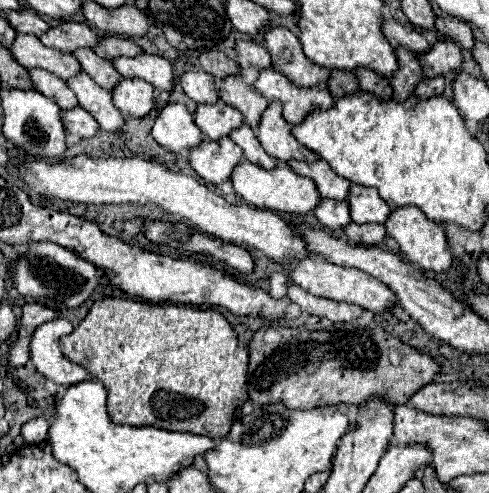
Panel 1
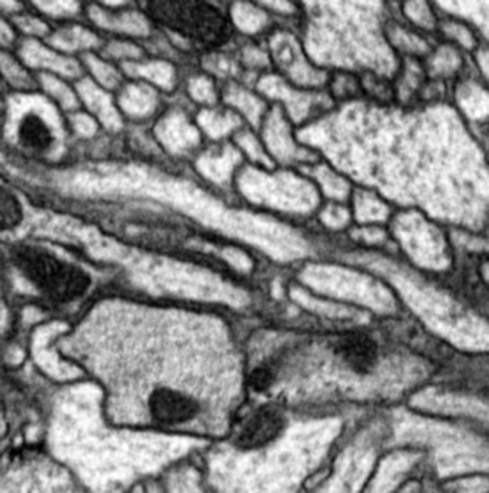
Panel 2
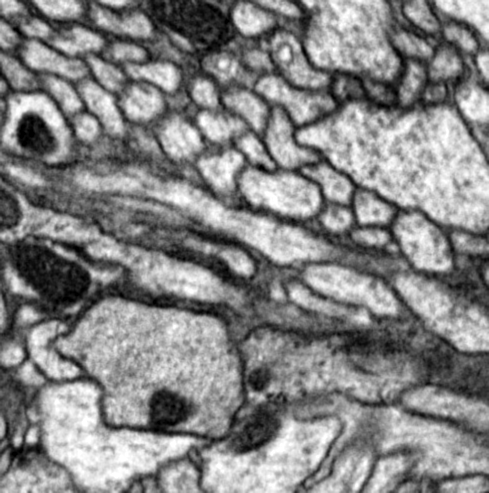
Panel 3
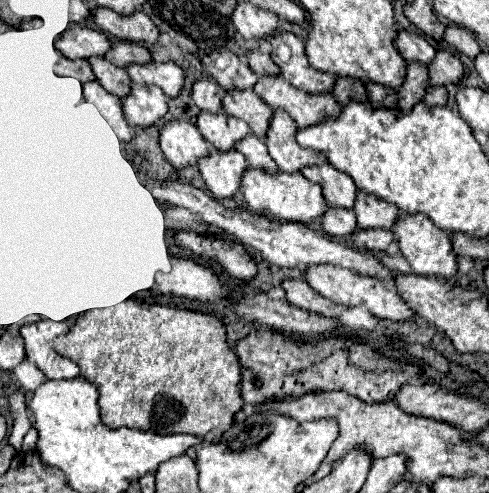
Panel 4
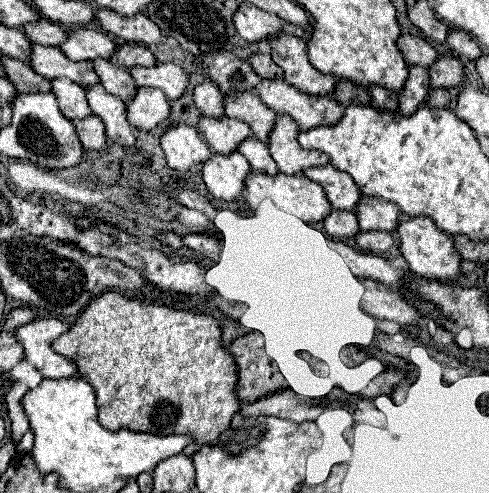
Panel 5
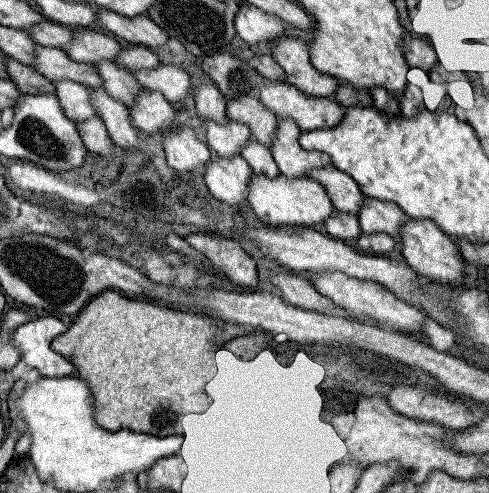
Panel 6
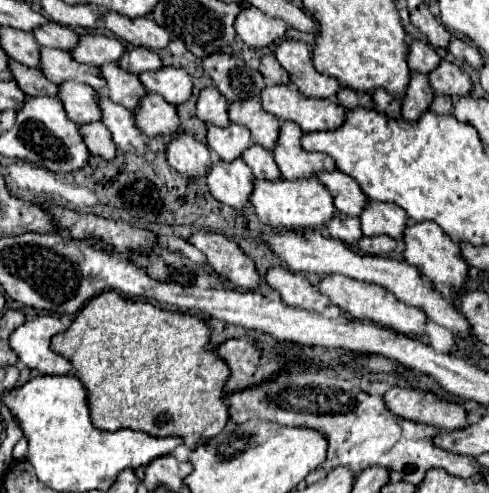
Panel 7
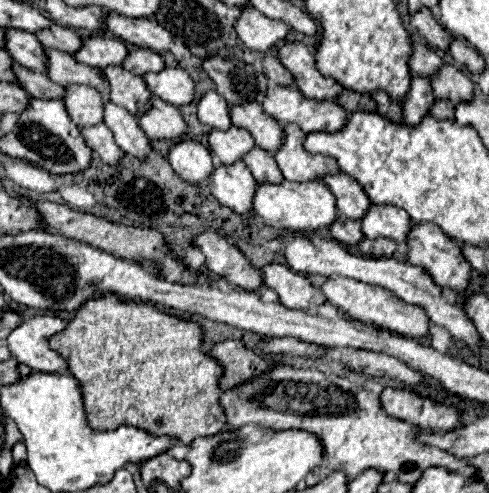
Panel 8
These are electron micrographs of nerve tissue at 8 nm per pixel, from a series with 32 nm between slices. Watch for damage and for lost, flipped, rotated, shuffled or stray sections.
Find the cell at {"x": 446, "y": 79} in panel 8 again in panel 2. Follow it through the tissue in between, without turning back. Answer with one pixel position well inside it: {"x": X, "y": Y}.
{"x": 446, "y": 60}

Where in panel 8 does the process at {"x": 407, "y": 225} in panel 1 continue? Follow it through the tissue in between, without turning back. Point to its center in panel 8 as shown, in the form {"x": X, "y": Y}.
{"x": 443, "y": 259}

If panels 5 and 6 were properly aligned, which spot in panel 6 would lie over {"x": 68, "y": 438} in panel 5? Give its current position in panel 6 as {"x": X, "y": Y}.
{"x": 68, "y": 438}

